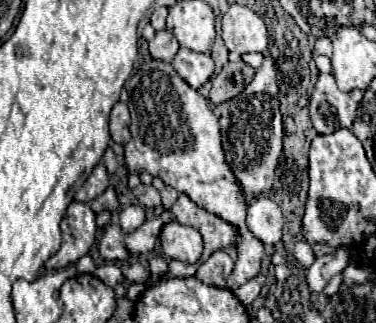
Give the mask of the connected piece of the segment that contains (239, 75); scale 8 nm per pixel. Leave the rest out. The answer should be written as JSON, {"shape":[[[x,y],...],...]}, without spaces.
{"shape":[[[243,60],[228,62],[222,67],[222,71],[212,79],[210,101],[218,105],[218,103],[224,103],[236,97],[252,81],[254,74],[255,70]]]}

